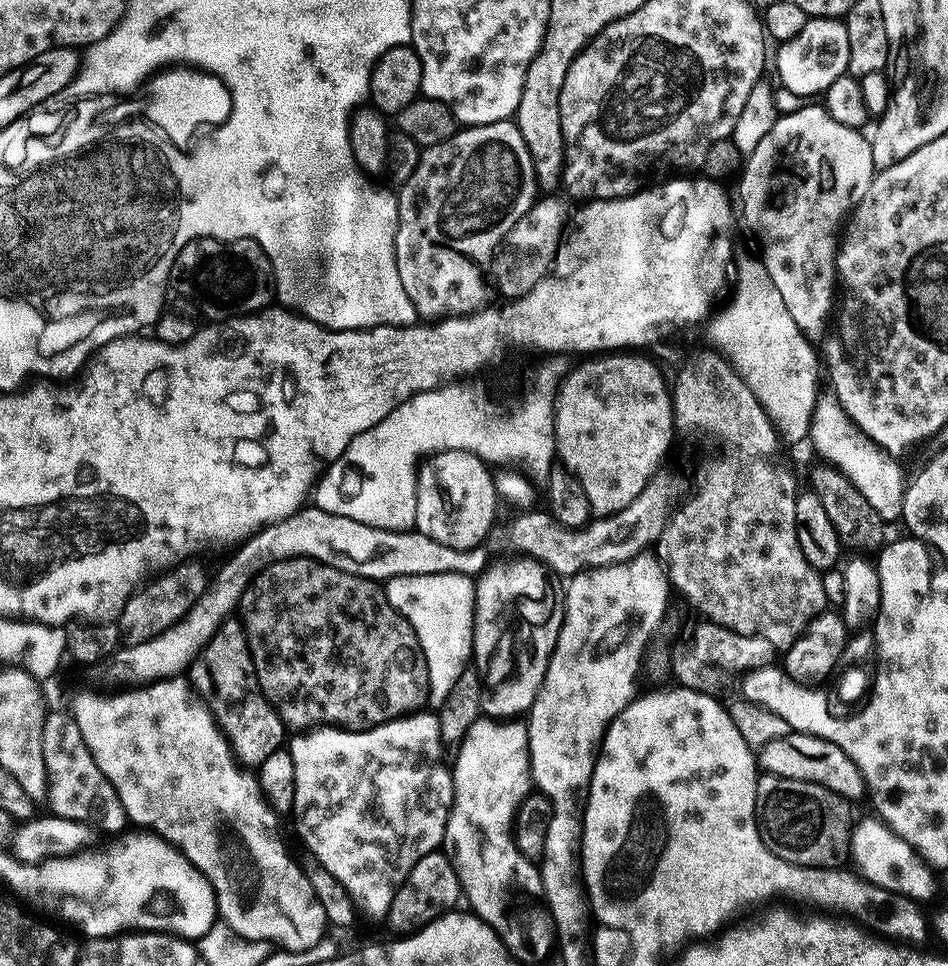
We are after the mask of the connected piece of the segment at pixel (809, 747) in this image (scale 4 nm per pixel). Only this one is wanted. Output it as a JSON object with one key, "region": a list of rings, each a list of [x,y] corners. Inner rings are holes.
{"region":[[[789,731],[788,735],[768,743],[759,751],[758,764],[767,775],[817,784],[849,802],[857,802],[866,796],[866,785],[858,766],[841,748],[834,746],[834,742],[823,740],[820,736]]]}

